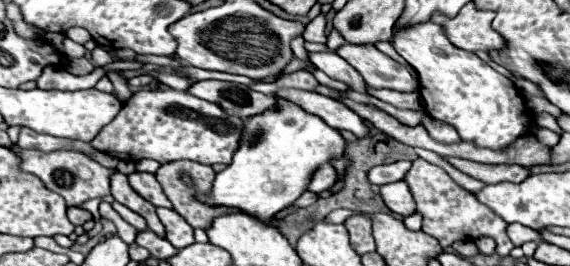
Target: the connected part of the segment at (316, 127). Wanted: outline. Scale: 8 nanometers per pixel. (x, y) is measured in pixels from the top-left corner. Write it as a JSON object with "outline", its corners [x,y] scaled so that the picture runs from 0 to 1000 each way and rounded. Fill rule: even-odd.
{"outline":[[[484,368],[484,383],[484,414],[467,414],[428,451],[411,602],[396,639],[379,654],[375,707],[368,737],[361,737],[361,767],[411,774],[432,805],[470,827],[530,737],[558,624],[575,617],[593,594],[593,579],[607,571],[604,511],[565,459],[565,444],[537,429],[530,406],[516,398],[516,383],[502,383],[495,368]]]}

